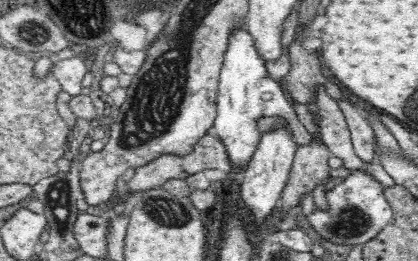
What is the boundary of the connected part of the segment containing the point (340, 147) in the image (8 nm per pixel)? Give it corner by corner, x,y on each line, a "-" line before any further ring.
321,85
318,87
316,107
320,112
318,131
320,131
321,139
333,156
342,159
344,167
369,173
383,187
396,185
381,163
364,161
355,154
347,121
339,102
325,94

